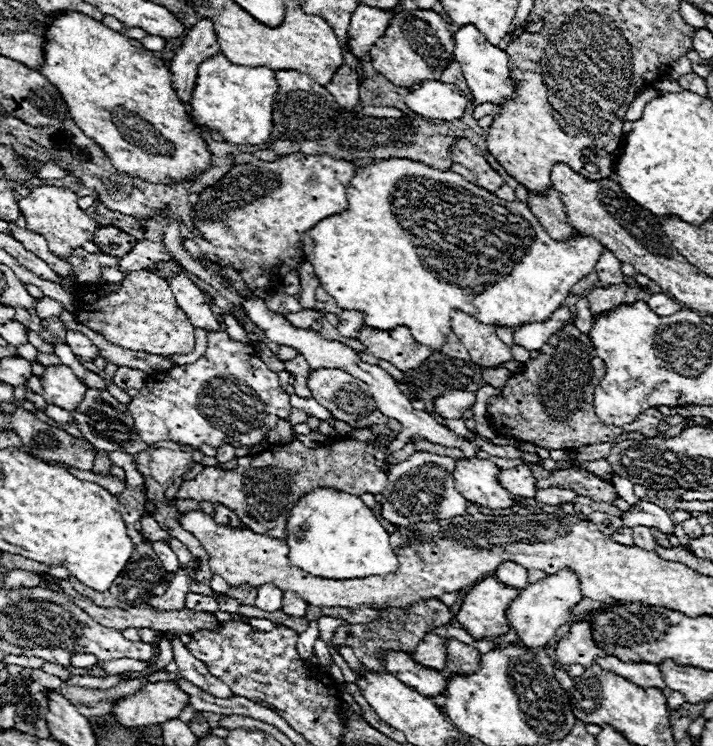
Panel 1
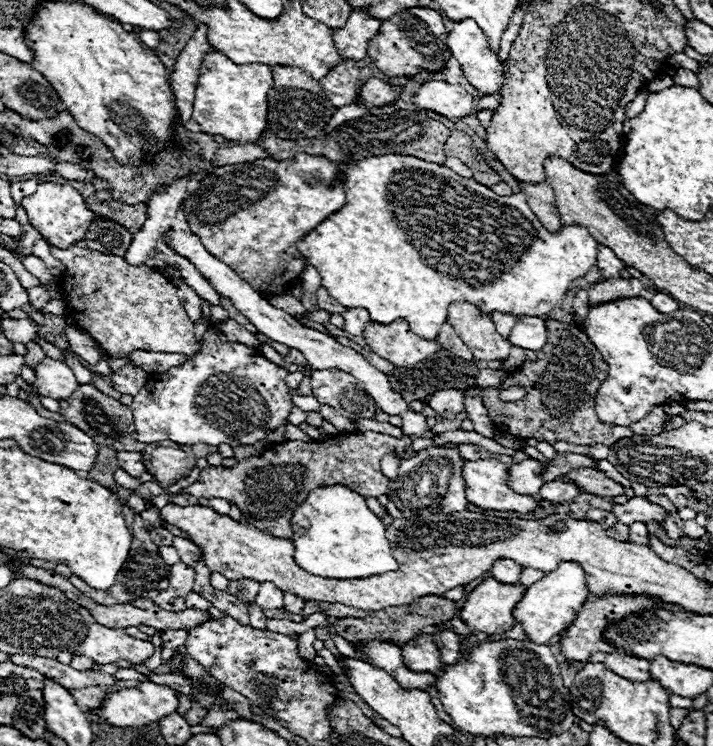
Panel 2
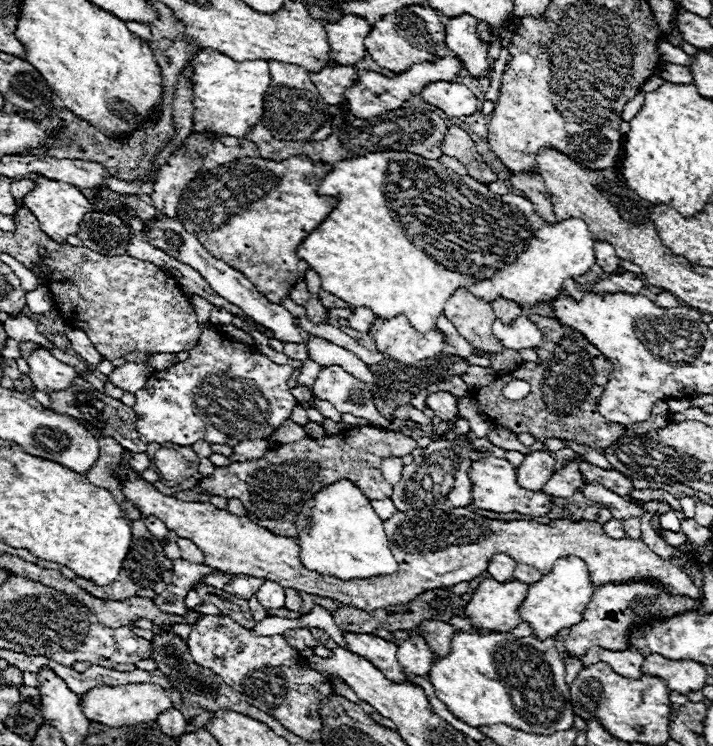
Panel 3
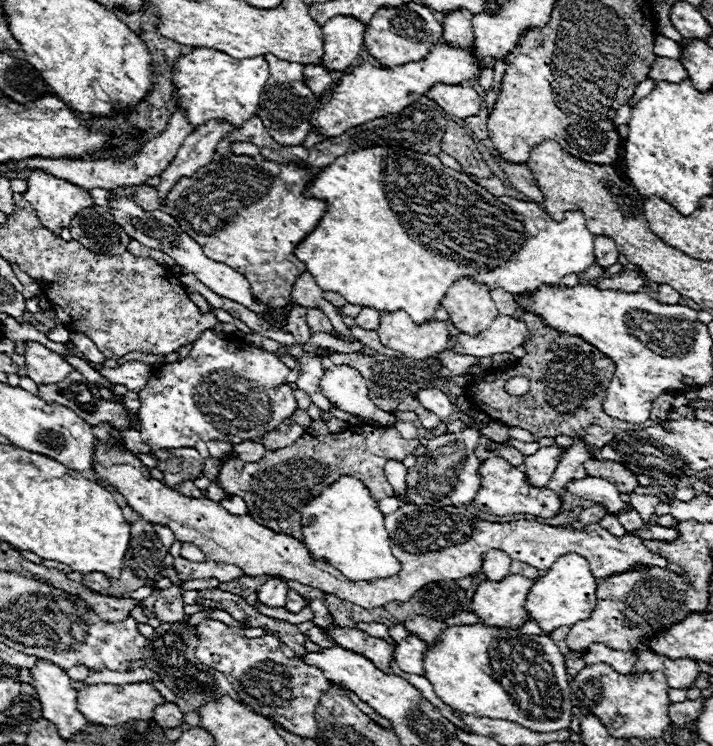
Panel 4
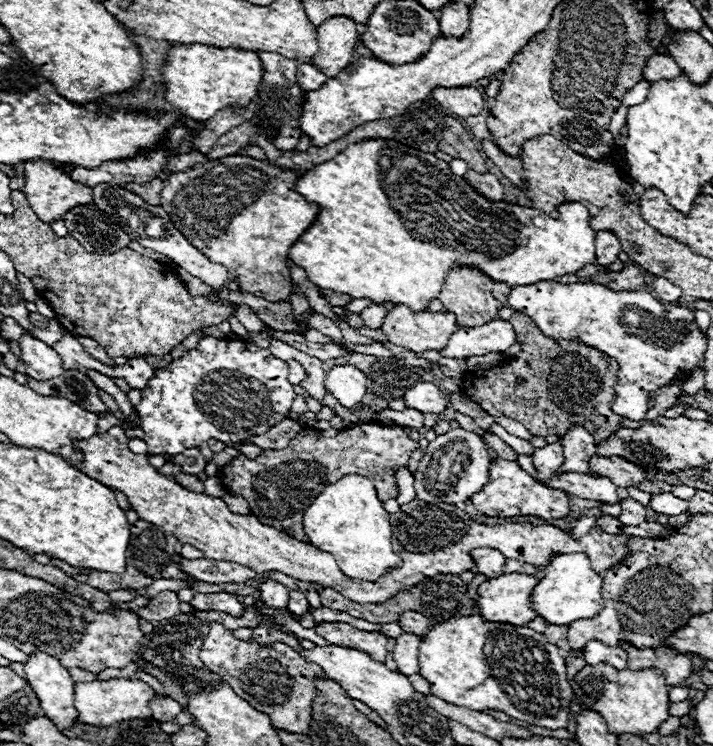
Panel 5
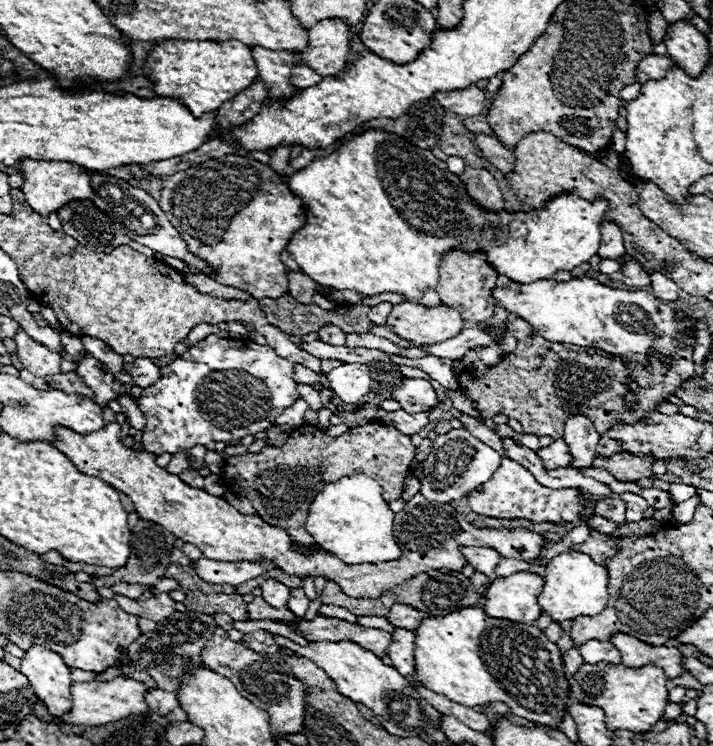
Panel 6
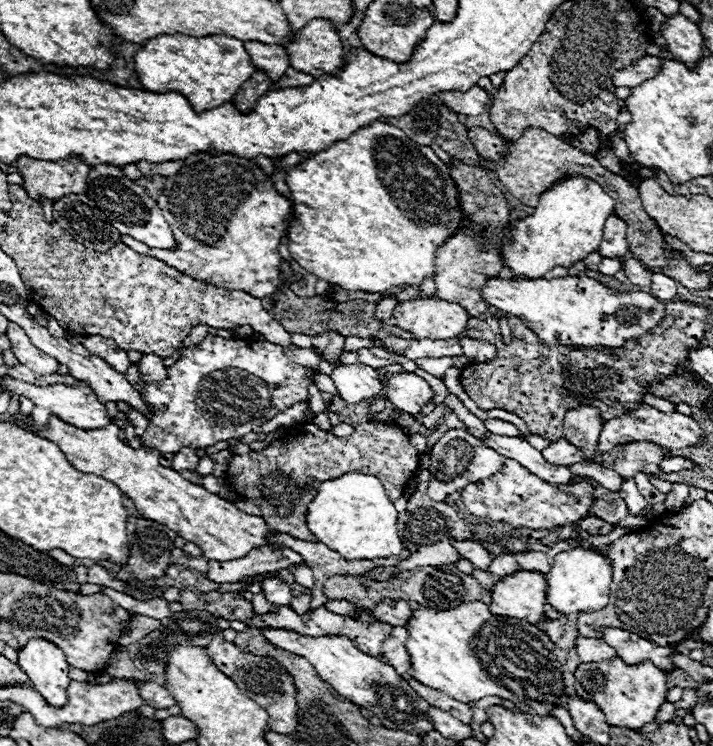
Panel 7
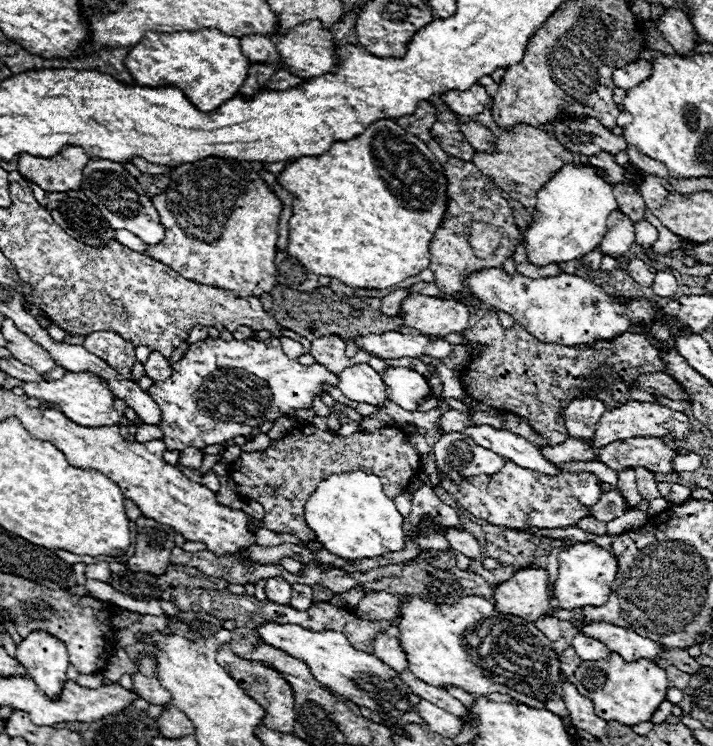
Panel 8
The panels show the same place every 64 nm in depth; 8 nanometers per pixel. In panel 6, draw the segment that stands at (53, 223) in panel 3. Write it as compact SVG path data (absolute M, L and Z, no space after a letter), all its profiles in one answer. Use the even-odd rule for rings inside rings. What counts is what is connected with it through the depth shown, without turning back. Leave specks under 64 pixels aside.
M22 158L20 168L24 176L24 184L20 190L24 192L26 202L30 202L30 206L38 210L38 214L42 214L44 218L52 212L58 212L62 206L66 206L66 202L88 200L94 196L94 190L90 186L90 176L84 174L82 166L76 166L72 162L46 162L46 160Z

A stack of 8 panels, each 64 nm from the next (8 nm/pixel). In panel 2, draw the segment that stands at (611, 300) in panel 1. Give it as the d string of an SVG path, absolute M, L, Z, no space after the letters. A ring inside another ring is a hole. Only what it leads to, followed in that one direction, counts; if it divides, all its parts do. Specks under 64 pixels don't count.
M614 278L614 280L598 282L588 290L590 306L598 306L598 304L612 302L612 300L618 300L618 298L636 298L642 288L644 288L644 284L636 278L630 278L630 280Z

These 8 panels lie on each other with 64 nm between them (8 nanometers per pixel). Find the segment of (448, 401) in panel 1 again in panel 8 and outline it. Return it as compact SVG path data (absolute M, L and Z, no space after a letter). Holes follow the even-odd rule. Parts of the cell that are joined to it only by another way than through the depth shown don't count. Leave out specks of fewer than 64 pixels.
M388 368L384 384L388 398L408 412L416 412L420 402L432 396L428 380L410 368Z

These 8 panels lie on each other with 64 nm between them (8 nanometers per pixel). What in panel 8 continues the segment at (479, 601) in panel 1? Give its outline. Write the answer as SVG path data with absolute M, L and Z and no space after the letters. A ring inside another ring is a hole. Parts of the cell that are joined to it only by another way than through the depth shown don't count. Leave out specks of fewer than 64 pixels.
M538 568L518 570L510 580L496 586L494 606L502 614L518 614L530 622L540 620L550 610L548 572Z

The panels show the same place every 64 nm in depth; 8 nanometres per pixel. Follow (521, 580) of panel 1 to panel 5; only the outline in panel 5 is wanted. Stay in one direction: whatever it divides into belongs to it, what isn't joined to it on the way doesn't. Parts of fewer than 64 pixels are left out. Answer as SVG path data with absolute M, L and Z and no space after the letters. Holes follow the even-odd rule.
M474 550L474 562L480 574L486 578L498 578L504 574L504 564L506 556L498 550Z

